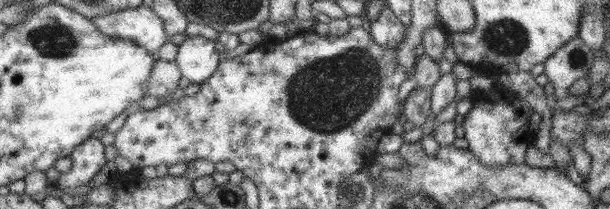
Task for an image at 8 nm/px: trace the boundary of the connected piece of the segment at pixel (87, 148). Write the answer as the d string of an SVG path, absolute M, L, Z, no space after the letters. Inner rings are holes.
M88 137L69 156L72 167L68 173L60 174L55 186L59 190L87 185L88 181L96 175L102 166L106 164L104 159L104 146L99 139Z

